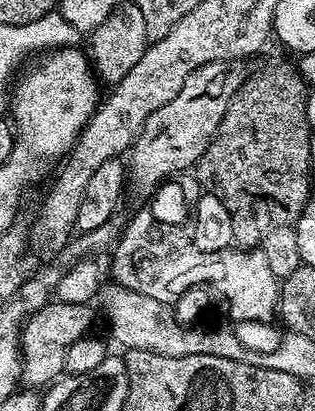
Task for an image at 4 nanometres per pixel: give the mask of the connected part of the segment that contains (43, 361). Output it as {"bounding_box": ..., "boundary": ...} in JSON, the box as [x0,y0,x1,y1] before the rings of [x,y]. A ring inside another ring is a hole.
{"bounding_box":[21,299,94,390],"boundary":[[[55,299],[40,310],[36,310],[22,325],[22,379],[21,383],[30,390],[42,390],[59,379],[64,372],[64,354],[68,346],[82,339],[91,331],[90,323],[94,316],[90,313],[91,305],[66,304]]]}

